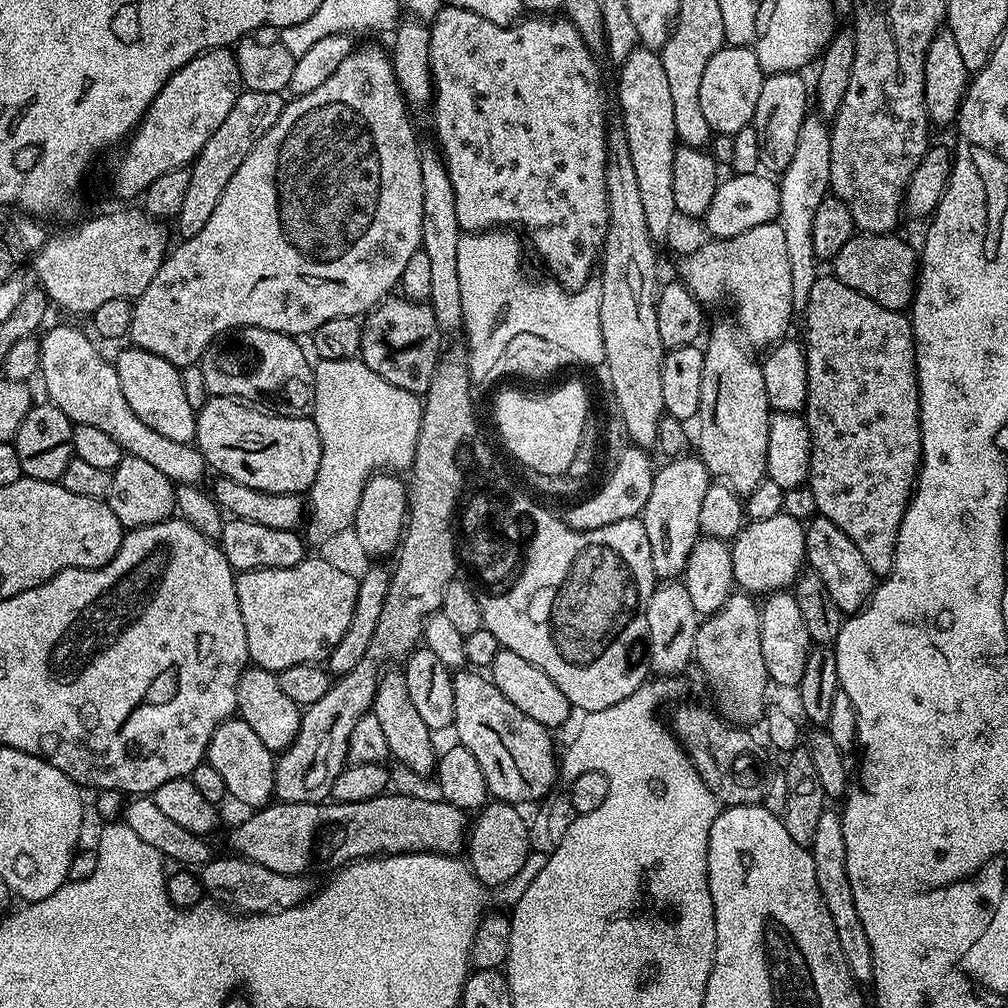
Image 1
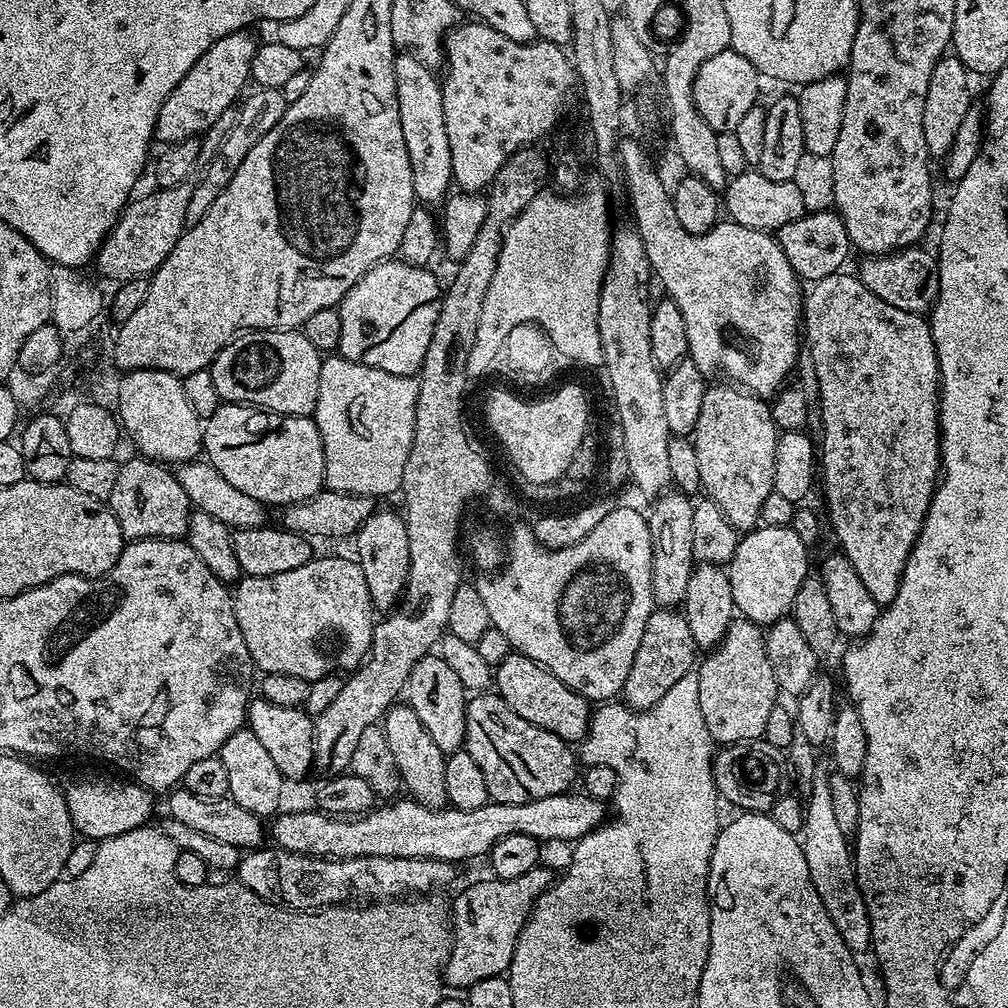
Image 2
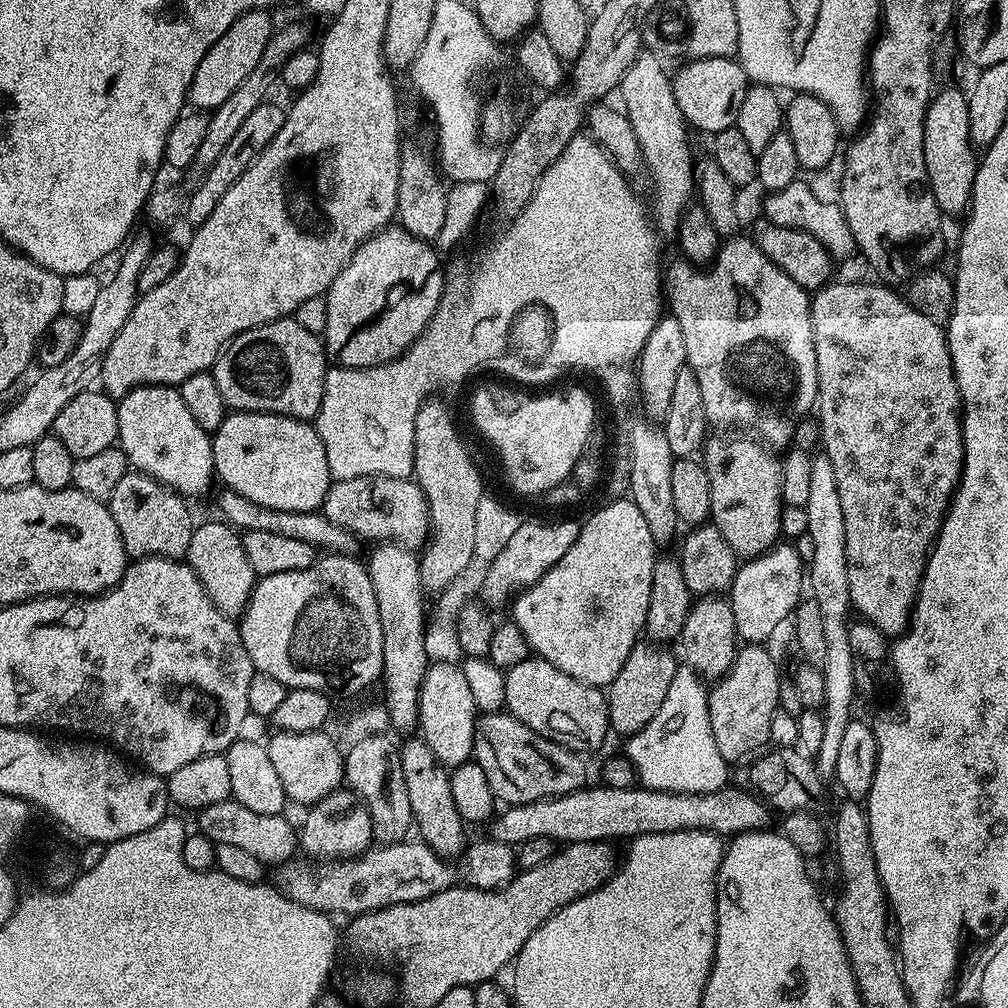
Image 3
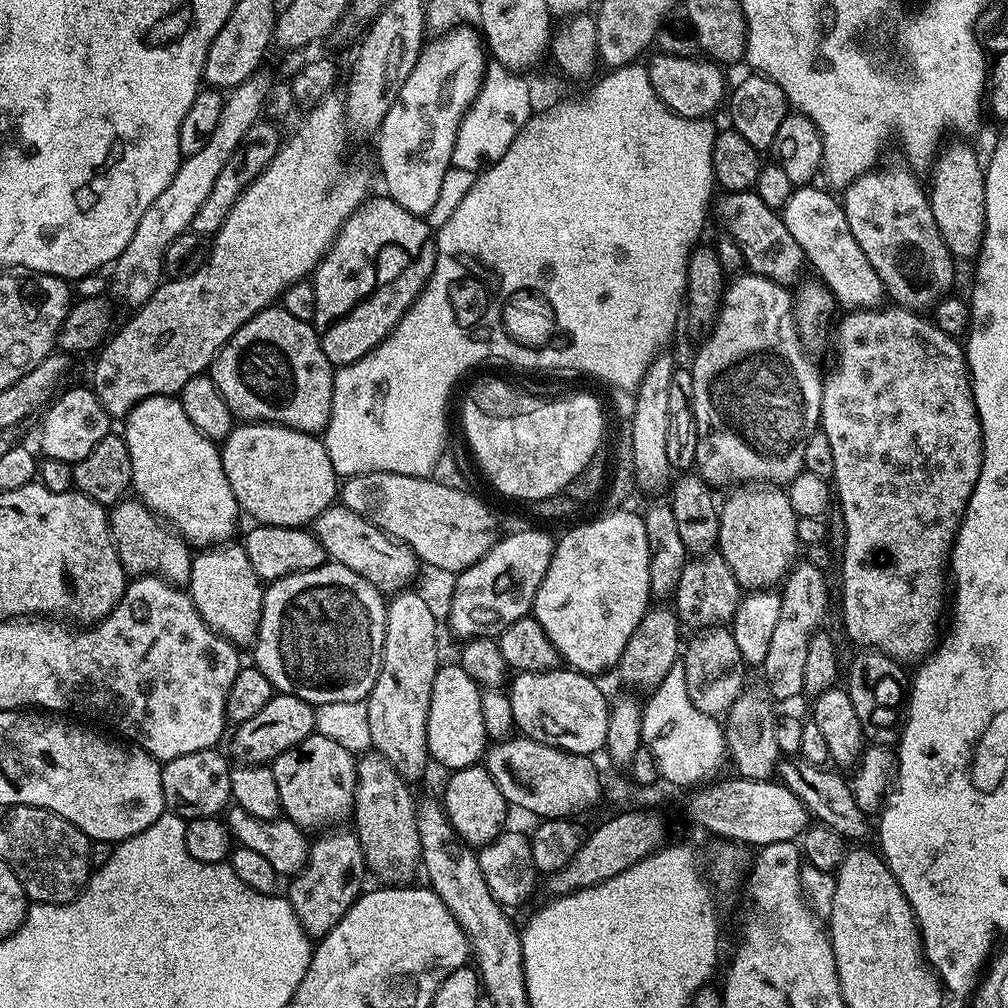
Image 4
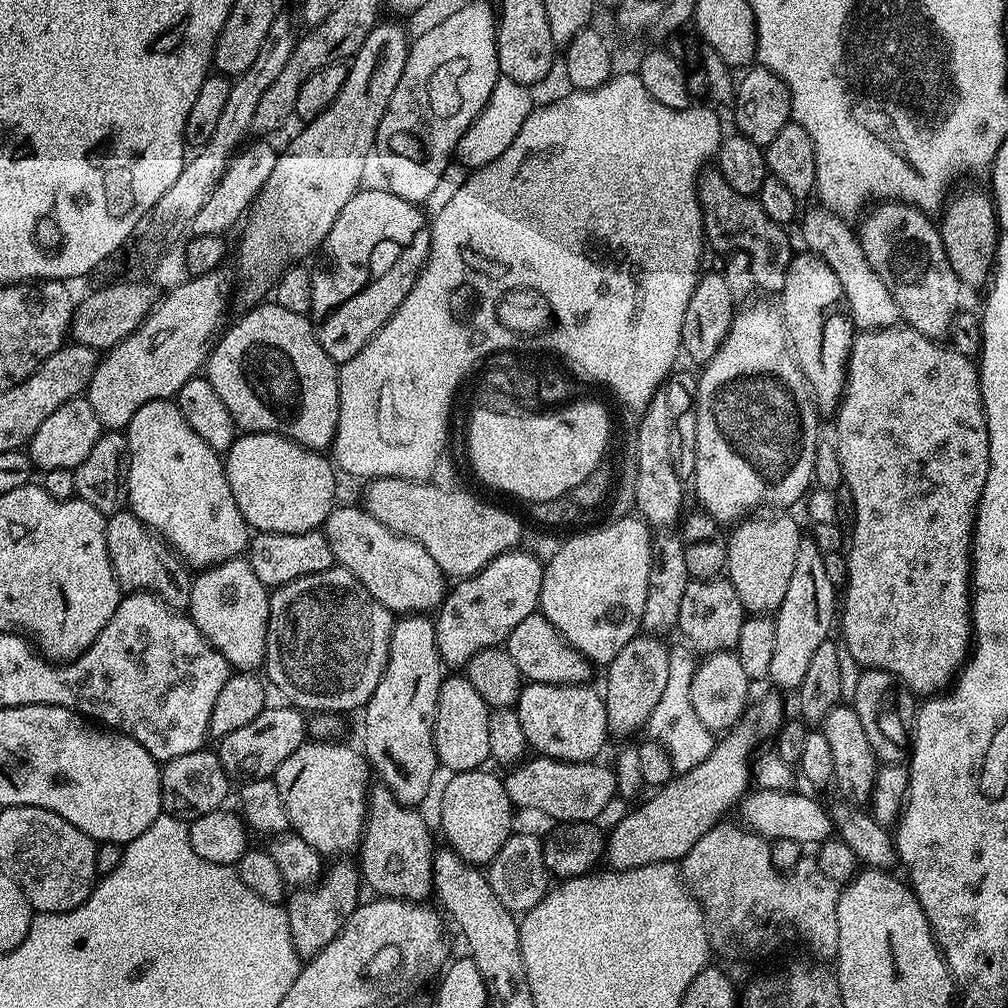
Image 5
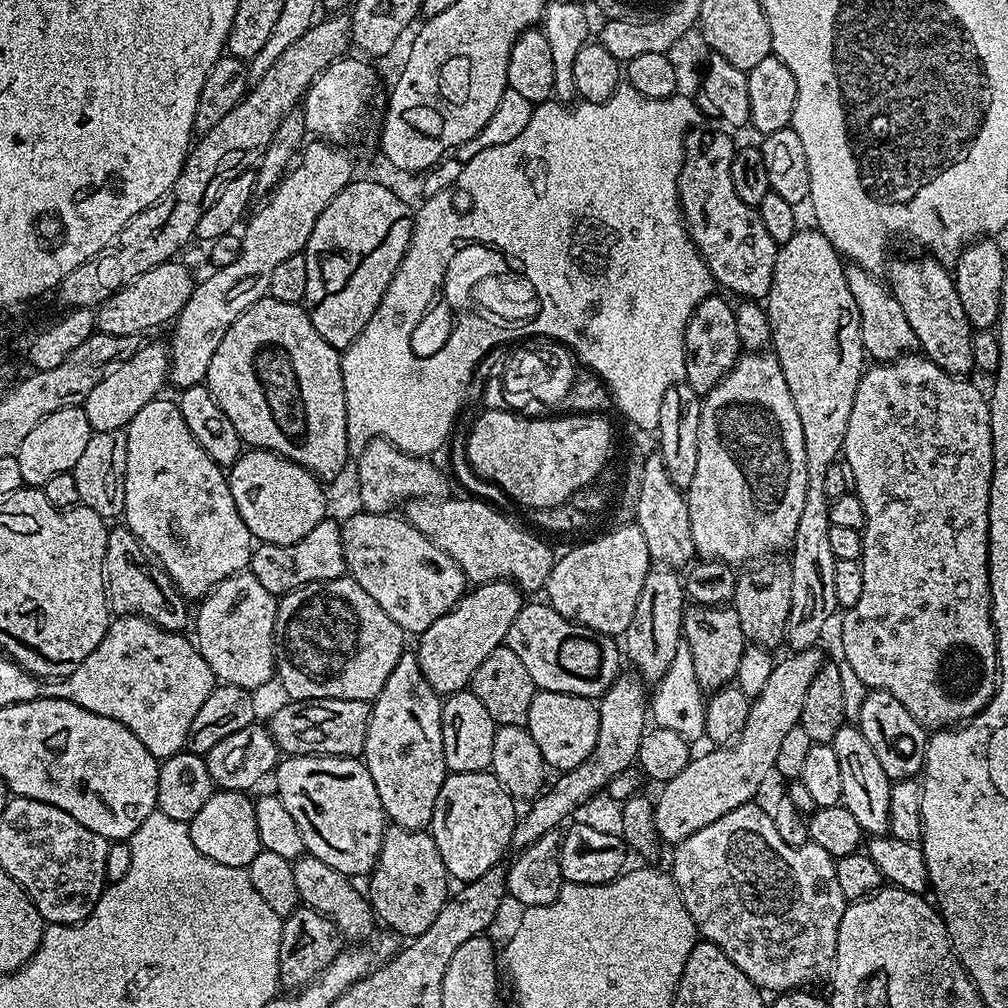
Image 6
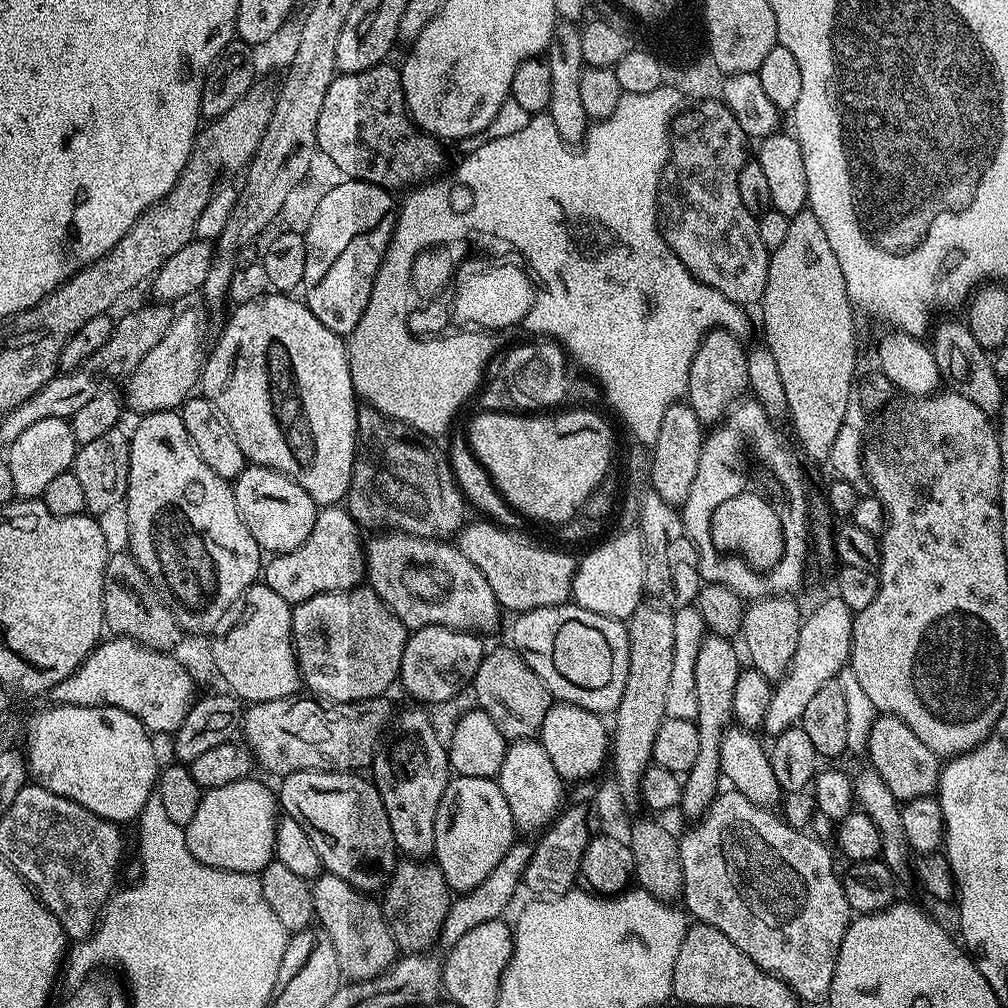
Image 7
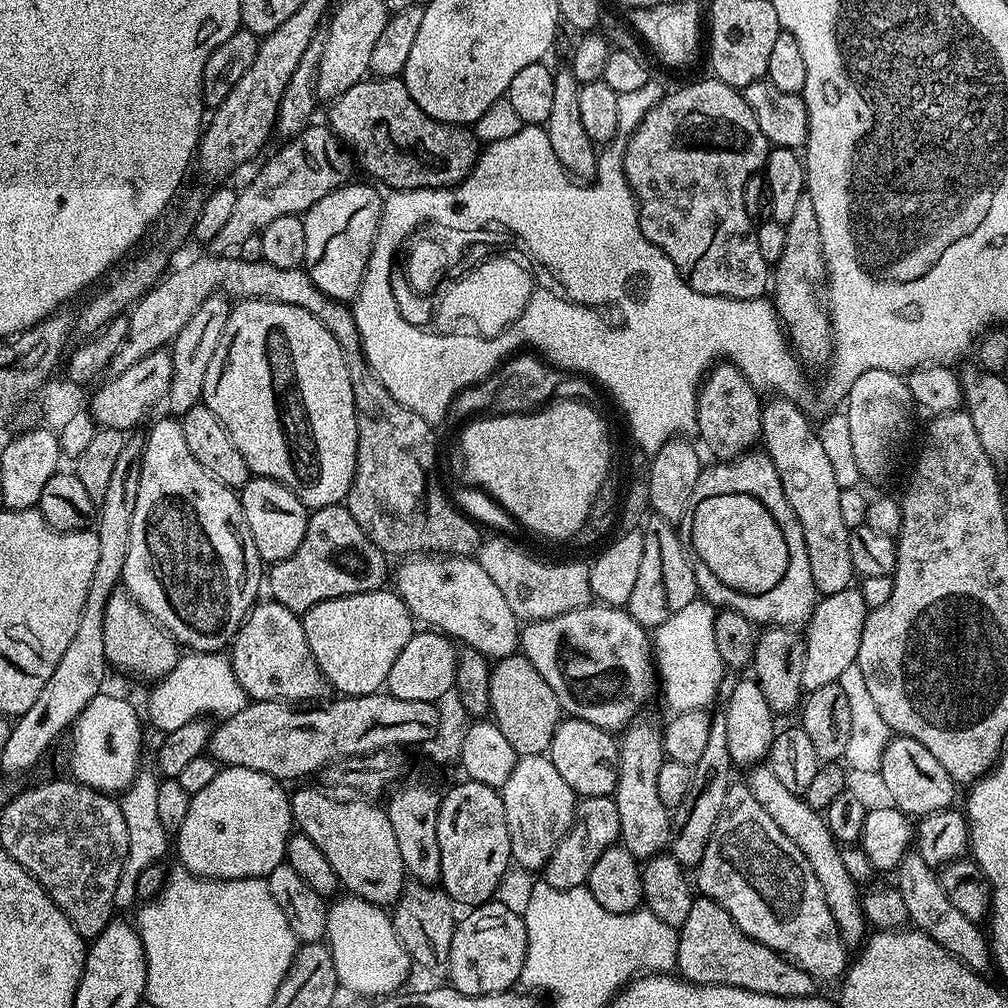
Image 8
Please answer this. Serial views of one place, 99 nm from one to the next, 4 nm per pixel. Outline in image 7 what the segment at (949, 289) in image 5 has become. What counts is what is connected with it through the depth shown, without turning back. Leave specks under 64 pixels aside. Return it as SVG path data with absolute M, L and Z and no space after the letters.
M944 320L938 324L931 329L930 347L934 354L934 362L938 362L941 381L951 391L962 394L962 398L970 398L970 402L974 402L974 406L978 406L983 412L999 413L1005 403L1005 385L998 378L998 374L994 374L989 349L982 347L978 338L970 334L967 323L960 321L959 324L956 320Z

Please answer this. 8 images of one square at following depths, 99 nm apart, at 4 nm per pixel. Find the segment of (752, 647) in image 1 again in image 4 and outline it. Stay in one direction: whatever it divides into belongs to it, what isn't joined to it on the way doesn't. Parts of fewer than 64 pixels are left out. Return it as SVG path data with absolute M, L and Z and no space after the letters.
M745 690L730 706L723 717L724 747L730 764L736 767L735 775L746 780L766 780L777 771L782 759L778 741L774 739L777 713L772 713L773 701L763 691Z

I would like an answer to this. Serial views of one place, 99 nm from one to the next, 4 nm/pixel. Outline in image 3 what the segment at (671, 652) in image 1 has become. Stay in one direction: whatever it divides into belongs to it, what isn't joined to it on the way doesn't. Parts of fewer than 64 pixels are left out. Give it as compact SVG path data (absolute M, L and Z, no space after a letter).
M652 642L637 643L630 650L622 670L607 685L608 698L608 727L621 738L627 738L638 734L658 714L658 706L666 702L666 690L670 690L670 682L674 682L674 674L678 667L678 661L667 652L667 647L657 646Z

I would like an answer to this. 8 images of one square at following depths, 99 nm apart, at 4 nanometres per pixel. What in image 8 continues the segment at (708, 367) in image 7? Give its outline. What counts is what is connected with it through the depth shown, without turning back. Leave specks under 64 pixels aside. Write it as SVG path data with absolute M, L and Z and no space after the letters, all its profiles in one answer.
M720 362L704 377L696 403L696 432L701 445L708 444L717 461L733 460L760 440L761 393L731 362Z

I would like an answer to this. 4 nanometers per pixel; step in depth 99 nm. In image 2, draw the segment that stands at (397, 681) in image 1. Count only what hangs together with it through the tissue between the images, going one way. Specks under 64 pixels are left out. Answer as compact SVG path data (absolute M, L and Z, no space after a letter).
M397 702L385 714L382 727L386 734L386 742L394 753L394 766L398 766L403 791L427 808L445 807L448 804L446 754L438 750L438 745L435 744L434 738L430 738L426 726L422 726L418 714L414 714L414 710L409 708L407 703Z

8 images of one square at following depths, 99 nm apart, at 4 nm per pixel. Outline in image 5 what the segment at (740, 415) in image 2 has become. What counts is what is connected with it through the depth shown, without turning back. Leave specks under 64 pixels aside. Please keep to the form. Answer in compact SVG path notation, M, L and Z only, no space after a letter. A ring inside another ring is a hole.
M752 514L739 521L727 533L728 567L726 578L738 590L745 613L775 613L789 589L793 577L794 558L802 539L792 514ZM772 515L772 516L764 516ZM733 531L733 532L732 532Z

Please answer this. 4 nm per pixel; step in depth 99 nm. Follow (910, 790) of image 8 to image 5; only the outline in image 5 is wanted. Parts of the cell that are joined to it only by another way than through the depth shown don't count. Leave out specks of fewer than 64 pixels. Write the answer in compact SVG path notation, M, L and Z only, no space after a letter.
M877 668L863 669L858 678L858 687L850 697L850 706L858 714L862 727L866 730L866 738L870 738L870 746L877 761L898 764L909 755L910 733L914 728L918 700L894 674Z

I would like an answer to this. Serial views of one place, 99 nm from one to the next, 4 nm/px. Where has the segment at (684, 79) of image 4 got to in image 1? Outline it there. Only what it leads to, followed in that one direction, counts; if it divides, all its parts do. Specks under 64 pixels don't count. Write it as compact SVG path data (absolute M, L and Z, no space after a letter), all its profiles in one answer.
M725 46L710 58L710 62L706 62L698 102L702 102L702 118L706 118L713 133L735 136L738 130L751 125L765 75L758 58L754 58L749 48Z

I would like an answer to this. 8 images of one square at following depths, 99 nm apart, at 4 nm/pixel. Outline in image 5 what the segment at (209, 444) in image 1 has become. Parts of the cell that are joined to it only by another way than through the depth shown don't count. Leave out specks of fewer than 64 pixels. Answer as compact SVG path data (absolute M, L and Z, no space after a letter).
M273 432L237 435L223 462L234 502L238 502L238 510L242 510L242 518L249 529L256 532L302 534L317 531L337 503L338 472L333 461L323 451L303 448L285 436Z

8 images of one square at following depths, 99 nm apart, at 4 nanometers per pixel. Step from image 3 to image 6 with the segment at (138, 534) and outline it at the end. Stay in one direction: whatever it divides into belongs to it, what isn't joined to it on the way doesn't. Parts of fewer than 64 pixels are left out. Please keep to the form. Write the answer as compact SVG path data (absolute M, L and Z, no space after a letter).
M126 526L119 527L113 527L108 533L104 559L104 588L108 591L109 609L116 616L141 616L168 632L183 633L184 627L190 624L189 601L175 587L164 588L165 581L152 576L148 567L154 560L144 543Z

